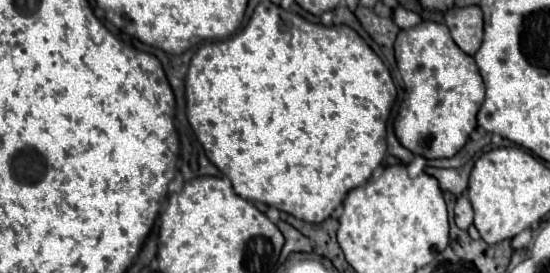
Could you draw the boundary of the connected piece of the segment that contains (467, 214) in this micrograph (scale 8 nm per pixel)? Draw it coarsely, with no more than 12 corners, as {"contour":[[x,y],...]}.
{"contour":[[465,194],[455,202],[455,224],[467,230],[473,224],[473,210]]}

